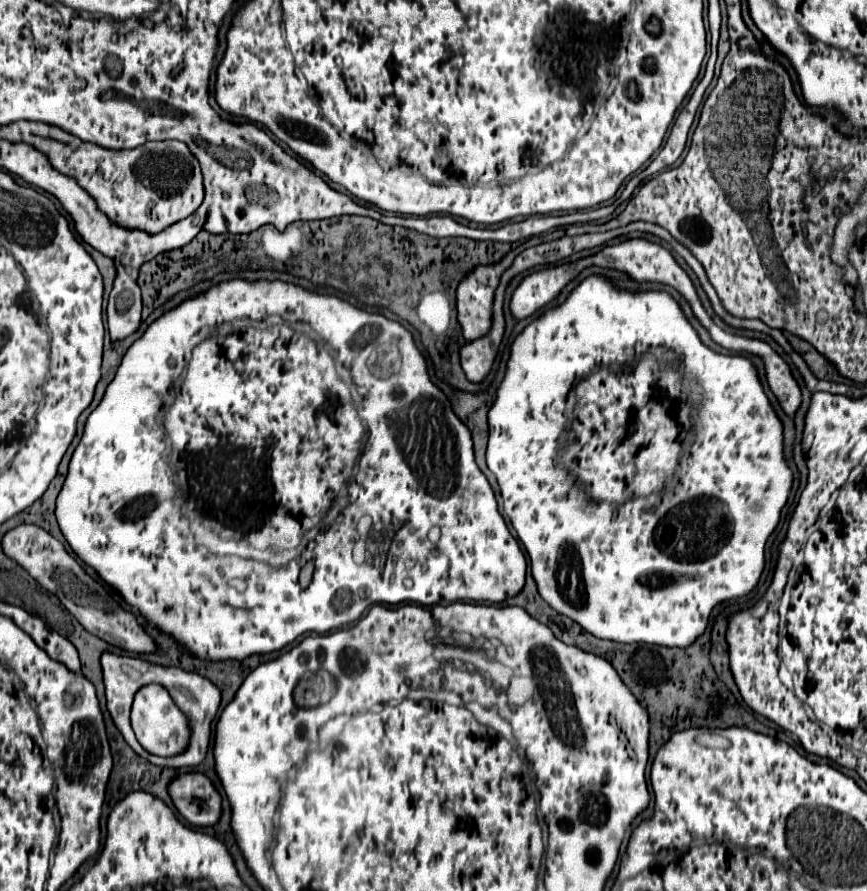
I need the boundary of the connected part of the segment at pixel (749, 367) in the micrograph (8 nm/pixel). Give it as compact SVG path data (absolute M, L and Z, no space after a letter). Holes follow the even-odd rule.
M589 276L585 278L571 296L563 302L563 306L547 310L541 318L533 320L513 342L511 346L511 358L507 362L505 380L497 392L497 398L493 402L493 408L489 410L489 446L487 446L487 466L495 474L505 514L509 516L513 528L517 530L519 540L523 542L529 560L531 560L531 574L537 582L541 598L559 614L579 622L589 634L613 642L647 642L647 644L659 644L669 648L685 648L695 642L697 636L701 636L707 628L709 614L715 608L715 604L745 596L751 592L765 566L765 542L769 534L779 524L781 508L785 506L793 474L783 458L783 426L773 412L767 394L757 378L755 366L743 358L743 356L721 356L717 352L711 352L707 346L701 344L697 332L691 328L691 324L685 320L679 304L667 294L667 292L623 292L617 290L609 280L601 276ZM661 354L669 354L669 358L675 356L669 366L661 362ZM689 382L699 386L699 398L691 406L691 386ZM575 390L575 410L569 416L567 414L567 398L569 392ZM683 414L693 424L693 444L687 450L687 434L683 424ZM575 476L579 476L583 482L587 482L585 494L575 490L577 482ZM663 486L671 488L671 492L663 496L657 494Z

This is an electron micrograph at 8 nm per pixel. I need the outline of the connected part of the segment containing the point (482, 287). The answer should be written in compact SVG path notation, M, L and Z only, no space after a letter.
M503 264L475 268L457 288L457 312L467 342L485 336L493 318L493 292L499 284Z

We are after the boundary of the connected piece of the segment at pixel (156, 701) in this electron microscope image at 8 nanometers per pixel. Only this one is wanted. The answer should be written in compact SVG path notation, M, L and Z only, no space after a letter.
M159 684L143 686L133 702L131 710L131 726L139 744L155 756L175 756L185 752L191 740L191 724L189 718L179 710L169 692Z

